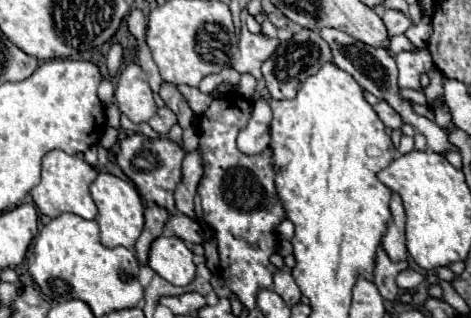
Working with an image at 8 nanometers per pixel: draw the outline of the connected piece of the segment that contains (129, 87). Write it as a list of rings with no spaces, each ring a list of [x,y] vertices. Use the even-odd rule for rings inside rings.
[[[128,64],[120,72],[114,98],[120,112],[136,124],[148,122],[158,110],[154,102],[154,94],[148,86],[146,74],[138,64]]]

